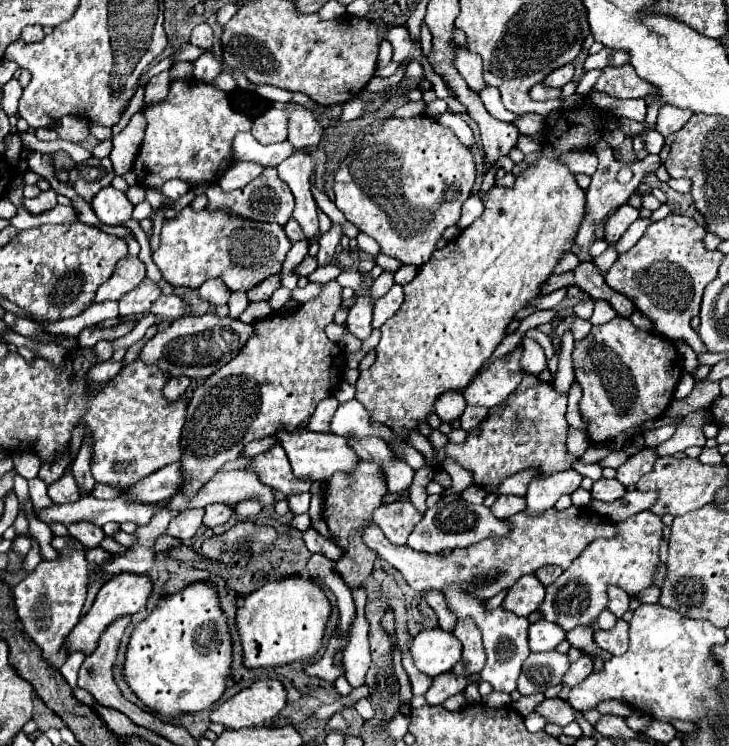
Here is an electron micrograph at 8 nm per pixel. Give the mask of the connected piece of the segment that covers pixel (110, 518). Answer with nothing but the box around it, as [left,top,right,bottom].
[36,496,154,526]

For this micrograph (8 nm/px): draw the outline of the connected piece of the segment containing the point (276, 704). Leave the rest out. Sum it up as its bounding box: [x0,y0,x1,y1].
[210,680,286,730]

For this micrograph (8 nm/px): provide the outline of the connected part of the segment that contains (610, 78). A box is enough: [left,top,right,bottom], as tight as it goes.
[594,64,658,98]

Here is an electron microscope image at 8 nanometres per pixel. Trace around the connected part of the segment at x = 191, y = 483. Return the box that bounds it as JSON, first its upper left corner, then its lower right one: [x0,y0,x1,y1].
[178,280,344,498]

